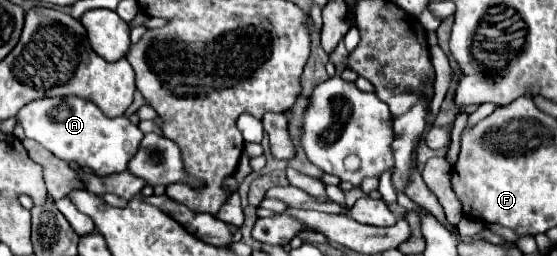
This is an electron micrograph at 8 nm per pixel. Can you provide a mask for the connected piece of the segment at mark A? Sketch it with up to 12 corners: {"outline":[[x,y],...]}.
{"outline":[[78,96],[34,100],[26,138],[98,176],[124,172],[144,138]]}

